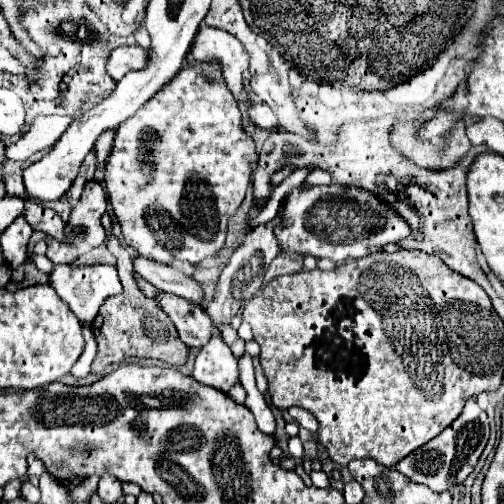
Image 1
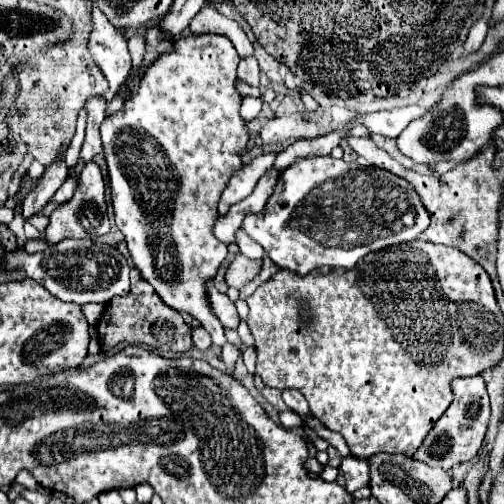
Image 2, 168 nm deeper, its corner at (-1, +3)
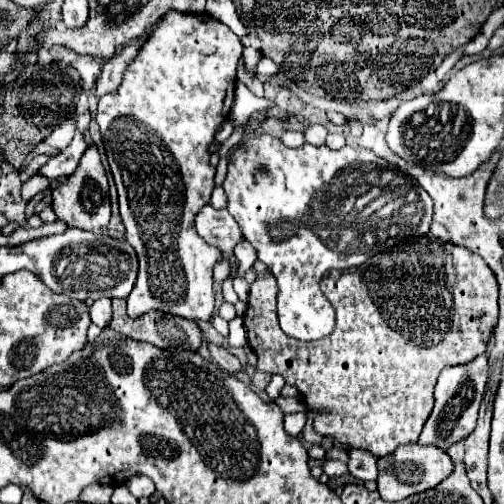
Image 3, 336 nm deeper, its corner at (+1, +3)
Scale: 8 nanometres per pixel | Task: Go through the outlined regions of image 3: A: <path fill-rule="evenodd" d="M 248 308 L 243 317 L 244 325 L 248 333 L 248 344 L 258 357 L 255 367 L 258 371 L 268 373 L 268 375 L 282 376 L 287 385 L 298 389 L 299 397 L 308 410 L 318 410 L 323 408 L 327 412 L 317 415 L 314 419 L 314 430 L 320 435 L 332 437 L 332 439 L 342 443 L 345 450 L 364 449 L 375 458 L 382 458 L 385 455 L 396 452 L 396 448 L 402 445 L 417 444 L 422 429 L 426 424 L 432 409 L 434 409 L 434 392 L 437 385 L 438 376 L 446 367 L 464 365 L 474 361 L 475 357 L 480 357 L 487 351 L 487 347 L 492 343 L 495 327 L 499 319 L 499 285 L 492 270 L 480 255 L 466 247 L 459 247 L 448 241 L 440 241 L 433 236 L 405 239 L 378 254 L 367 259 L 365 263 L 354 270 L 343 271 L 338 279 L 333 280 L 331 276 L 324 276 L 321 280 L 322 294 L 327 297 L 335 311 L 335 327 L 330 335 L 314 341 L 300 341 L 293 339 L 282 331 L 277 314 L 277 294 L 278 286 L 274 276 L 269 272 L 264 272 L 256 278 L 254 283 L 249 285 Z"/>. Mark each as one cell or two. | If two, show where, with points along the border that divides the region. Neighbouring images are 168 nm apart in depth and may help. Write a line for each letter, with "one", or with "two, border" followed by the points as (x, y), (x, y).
A: one

